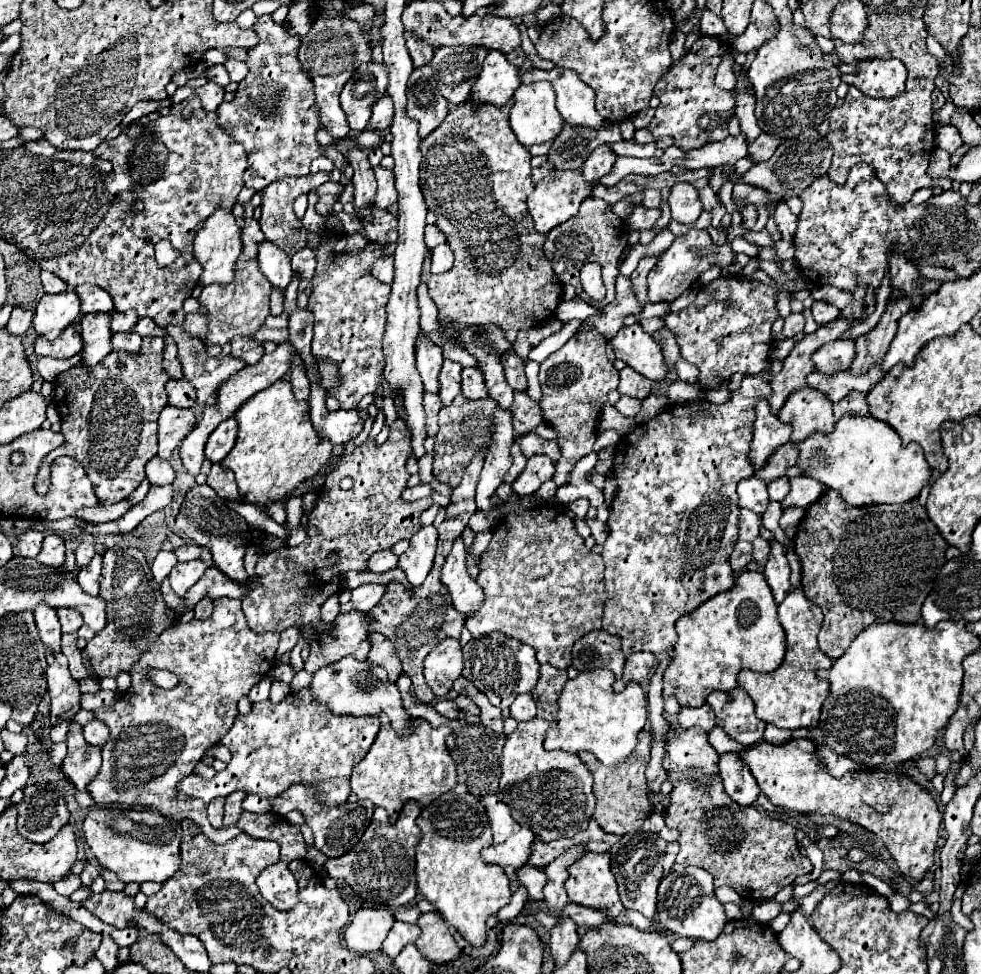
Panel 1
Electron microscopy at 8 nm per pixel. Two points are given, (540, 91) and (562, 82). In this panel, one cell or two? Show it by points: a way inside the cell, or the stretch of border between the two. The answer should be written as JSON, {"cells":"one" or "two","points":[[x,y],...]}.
{"cells":"two","points":[[521,83],[528,84],[536,81],[550,82],[555,91],[556,109],[558,109],[560,115],[562,115],[562,117],[565,119],[565,123]]}

